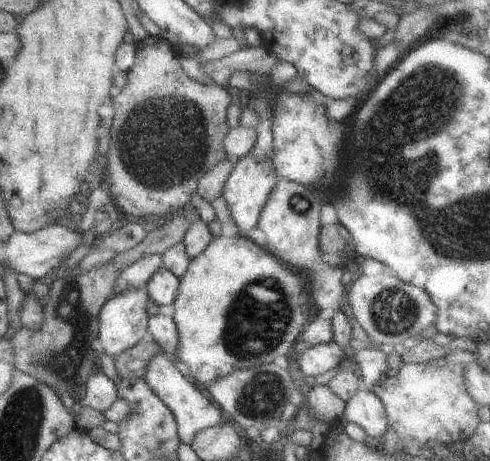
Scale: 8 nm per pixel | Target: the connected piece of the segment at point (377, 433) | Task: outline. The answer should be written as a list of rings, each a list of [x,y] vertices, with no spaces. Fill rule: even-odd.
[[[359,388],[346,402],[342,416],[348,422],[360,425],[370,442],[378,442],[384,436],[387,425],[385,407],[373,389],[364,391]]]

